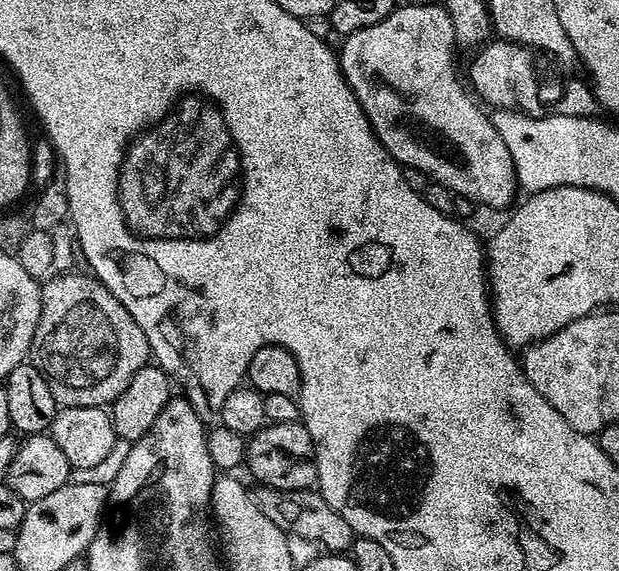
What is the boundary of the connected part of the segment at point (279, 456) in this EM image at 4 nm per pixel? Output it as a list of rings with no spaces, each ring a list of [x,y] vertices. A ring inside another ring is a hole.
[[[297,419],[294,421],[277,421],[267,423],[258,433],[248,438],[244,460],[249,469],[261,480],[262,486],[270,489],[312,489],[318,483],[317,452],[313,450],[313,440],[307,427]]]

